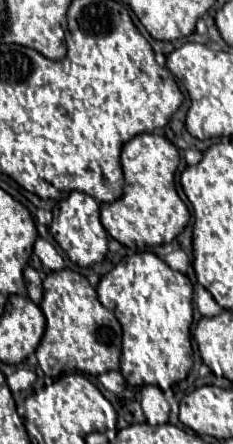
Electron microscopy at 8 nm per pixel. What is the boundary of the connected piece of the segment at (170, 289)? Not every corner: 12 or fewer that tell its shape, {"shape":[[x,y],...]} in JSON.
{"shape":[[158,255],[96,287],[130,387],[192,369],[192,283]]}

